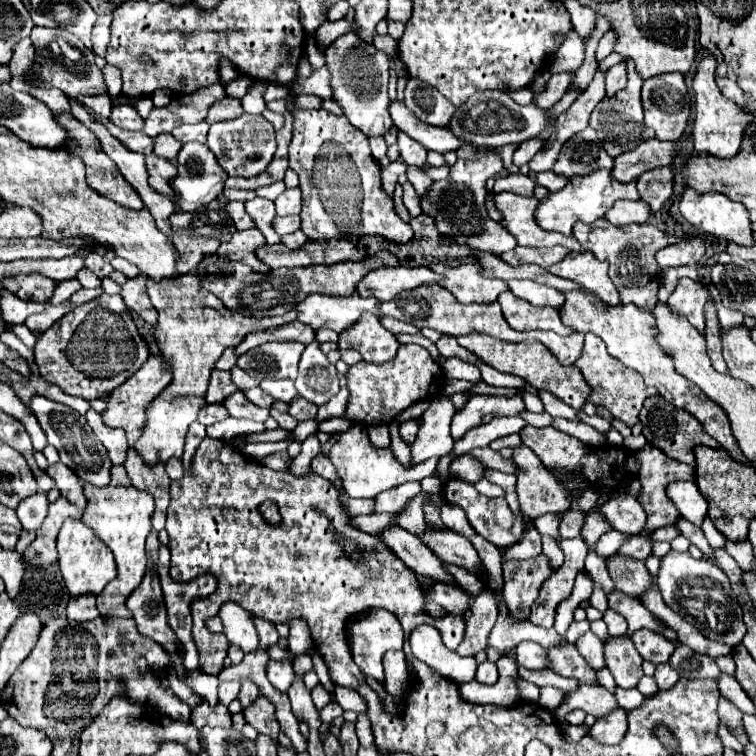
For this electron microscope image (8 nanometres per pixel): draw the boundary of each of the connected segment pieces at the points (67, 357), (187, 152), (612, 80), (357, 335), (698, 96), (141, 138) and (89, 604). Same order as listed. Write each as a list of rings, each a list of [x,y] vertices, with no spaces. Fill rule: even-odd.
[[[104,293],[102,297],[76,307],[64,319],[58,319],[58,323],[54,323],[48,331],[44,331],[34,347],[34,355],[36,355],[36,365],[40,369],[42,379],[46,379],[52,385],[58,385],[68,395],[76,395],[76,397],[92,401],[92,399],[106,399],[112,389],[116,389],[130,375],[134,375],[148,357],[148,345],[144,345],[144,339],[138,335],[138,329],[132,321],[132,315],[128,313],[122,297]],[[96,309],[108,309],[108,313],[116,313],[116,317],[120,317],[120,325],[124,325],[124,341],[128,341],[128,349],[132,349],[132,353],[128,353],[128,357],[132,357],[132,361],[128,361],[128,369],[120,369],[120,373],[88,373],[88,369],[76,369],[76,365],[72,365],[72,353],[68,353],[68,345],[72,345],[72,337],[76,337],[76,329],[80,329],[80,321],[84,321],[84,317],[88,317],[88,313],[96,313]]]
[[[184,143],[176,157],[178,175],[172,181],[180,197],[182,211],[196,211],[200,205],[216,199],[224,187],[226,173],[216,165],[216,157],[202,143]]]
[[[614,65],[606,73],[606,95],[614,95],[626,87],[626,65]]]
[[[364,313],[354,325],[340,333],[338,347],[356,349],[364,357],[364,361],[384,363],[396,355],[400,343],[390,331],[380,325],[376,315]]]
[[[704,55],[696,67],[696,75],[692,81],[694,89],[694,125],[692,125],[692,139],[694,139],[694,151],[702,153],[712,153],[716,157],[734,157],[740,149],[742,137],[744,137],[744,127],[754,121],[754,117],[740,107],[734,99],[728,99],[722,95],[714,81],[714,71],[716,71],[716,57],[714,55]]]
[[[100,117],[98,121],[102,121],[104,127],[106,127],[106,129],[108,129],[108,131],[110,131],[122,145],[126,145],[130,151],[142,153],[142,155],[150,155],[150,153],[152,153],[152,139],[150,139],[148,135],[116,129],[116,127],[110,123],[110,119],[104,119],[104,117]]]
[[[92,593],[88,595],[80,595],[70,599],[68,607],[66,607],[66,617],[70,621],[92,621],[98,617],[98,609],[96,609],[96,597]]]

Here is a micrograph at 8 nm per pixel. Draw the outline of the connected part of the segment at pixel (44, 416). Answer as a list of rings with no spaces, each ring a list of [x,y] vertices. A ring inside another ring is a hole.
[[[32,397],[32,403],[30,403],[30,409],[34,411],[34,415],[38,417],[38,423],[40,427],[44,429],[46,437],[48,437],[48,443],[56,447],[56,451],[60,453],[60,461],[70,467],[82,481],[88,481],[96,487],[104,487],[108,485],[110,481],[110,459],[106,455],[106,449],[102,447],[102,443],[98,441],[98,447],[96,445],[96,435],[90,437],[90,431],[88,431],[88,425],[86,425],[86,419],[80,417],[76,411],[72,411],[70,407],[62,405],[62,403],[54,403],[46,397]]]

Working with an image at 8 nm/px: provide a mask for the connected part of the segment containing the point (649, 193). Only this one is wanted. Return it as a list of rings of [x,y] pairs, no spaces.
[[[670,167],[652,169],[648,173],[642,173],[636,181],[636,189],[640,193],[640,199],[650,205],[650,211],[660,211],[660,207],[668,201],[672,195],[672,171]]]

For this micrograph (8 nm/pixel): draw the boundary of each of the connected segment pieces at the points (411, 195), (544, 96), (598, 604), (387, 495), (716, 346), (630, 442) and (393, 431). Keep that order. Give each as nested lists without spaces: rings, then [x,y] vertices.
[[[406,181],[402,187],[404,187],[404,205],[406,205],[406,209],[410,211],[412,217],[418,217],[420,215],[420,201],[418,201],[418,195],[416,195],[412,183]]]
[[[574,71],[554,73],[548,81],[548,89],[544,93],[540,93],[540,97],[536,97],[532,103],[540,105],[540,107],[552,107],[568,91],[568,87],[572,85],[572,77],[574,77]]]
[[[592,579],[592,583],[594,583],[594,589],[592,589],[592,595],[590,595],[590,605],[592,607],[596,607],[598,611],[606,611],[608,609],[608,599],[606,599],[606,591],[604,591],[604,587],[600,585],[600,583],[596,583],[594,579]]]
[[[410,481],[404,485],[398,485],[396,489],[384,491],[376,495],[376,511],[390,511],[390,513],[402,513],[410,501],[422,491],[418,481]]]
[[[712,301],[706,303],[706,351],[708,351],[708,357],[714,365],[714,369],[718,373],[726,373],[726,365],[724,365],[724,359],[722,359],[722,345],[720,345],[720,323],[716,319],[716,309],[712,305]]]
[[[642,434],[638,436],[631,435],[630,437],[625,438],[623,441],[623,447],[629,451],[637,451],[643,448],[646,444],[647,439]]]
[[[398,419],[390,423],[390,439],[392,439],[392,441],[390,441],[390,449],[392,449],[392,455],[394,455],[394,459],[396,459],[398,463],[402,463],[404,467],[412,467],[410,445],[406,445],[406,441],[402,439],[398,427],[400,427],[400,421],[398,421]]]

